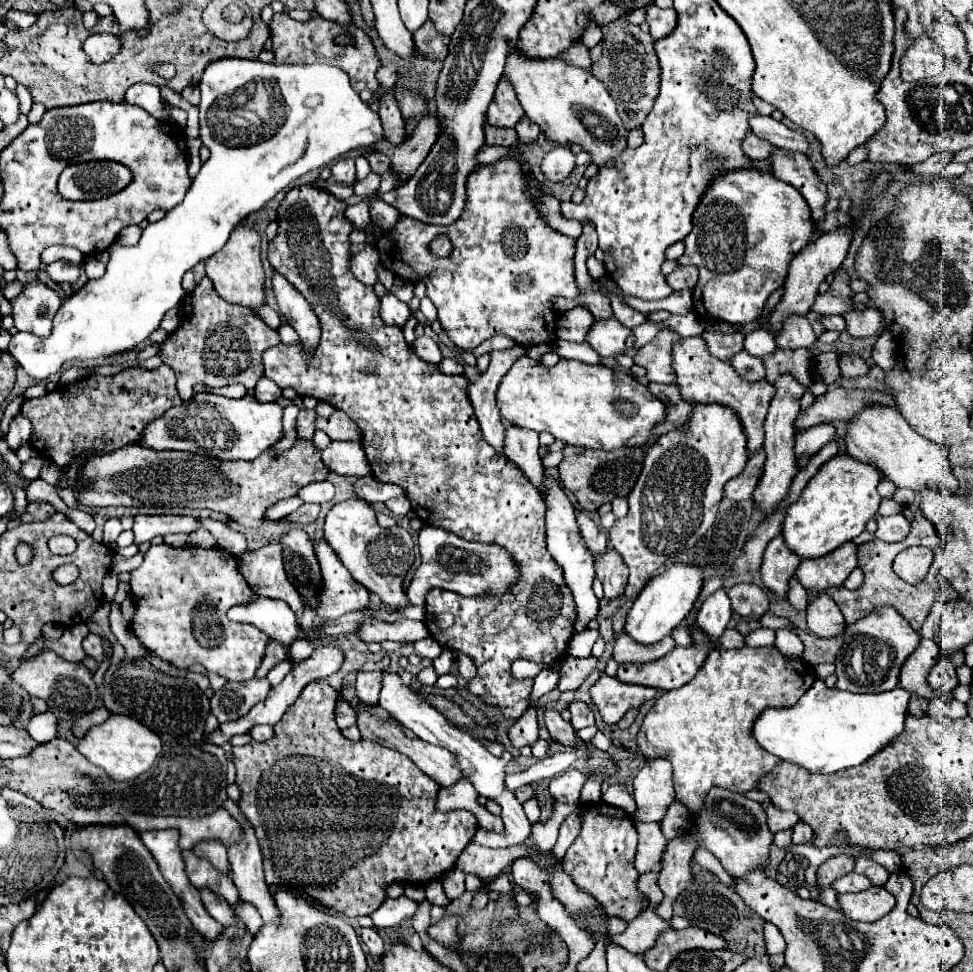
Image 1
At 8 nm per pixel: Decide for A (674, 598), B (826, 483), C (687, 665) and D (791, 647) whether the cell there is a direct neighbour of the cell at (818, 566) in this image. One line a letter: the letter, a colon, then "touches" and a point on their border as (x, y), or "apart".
A: apart
B: touches (827, 553)
C: apart
D: apart

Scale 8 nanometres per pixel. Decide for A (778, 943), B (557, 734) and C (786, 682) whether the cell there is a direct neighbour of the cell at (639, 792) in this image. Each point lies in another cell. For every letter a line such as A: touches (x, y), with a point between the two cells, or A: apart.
A: apart
B: apart
C: touches (672, 771)

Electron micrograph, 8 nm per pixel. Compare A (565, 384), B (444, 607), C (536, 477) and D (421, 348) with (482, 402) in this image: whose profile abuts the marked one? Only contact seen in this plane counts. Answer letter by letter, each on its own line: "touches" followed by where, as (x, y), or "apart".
A: touches (498, 386)
B: touches (479, 424)
C: touches (504, 440)
D: apart

